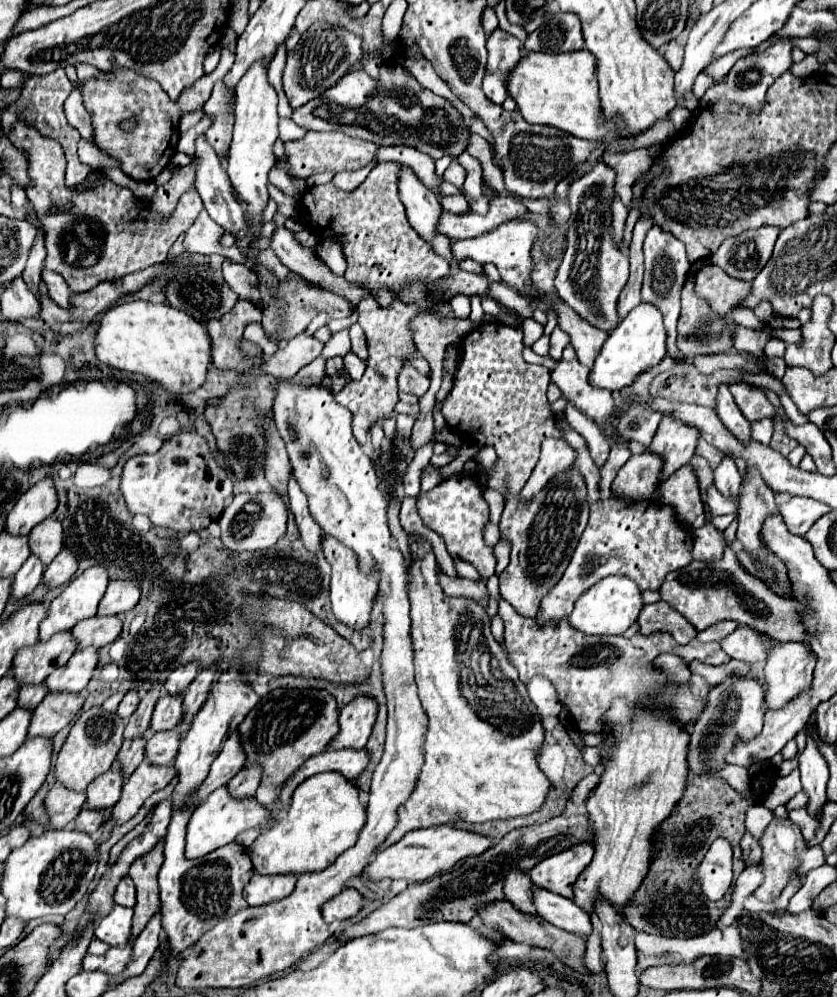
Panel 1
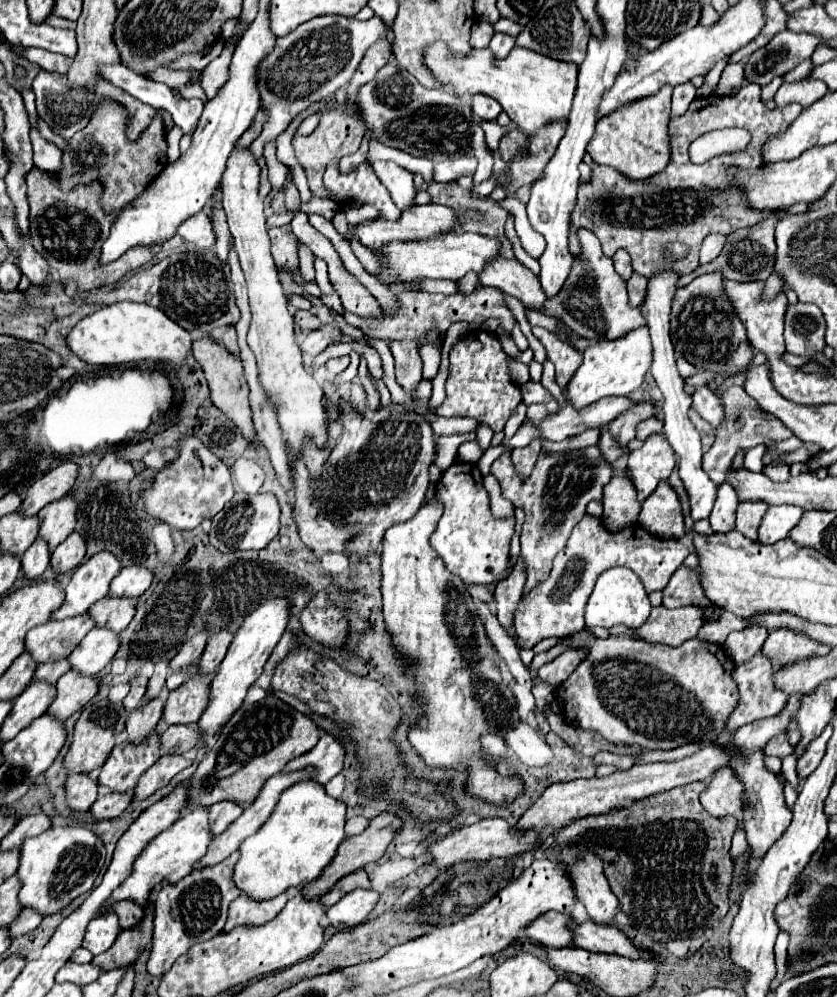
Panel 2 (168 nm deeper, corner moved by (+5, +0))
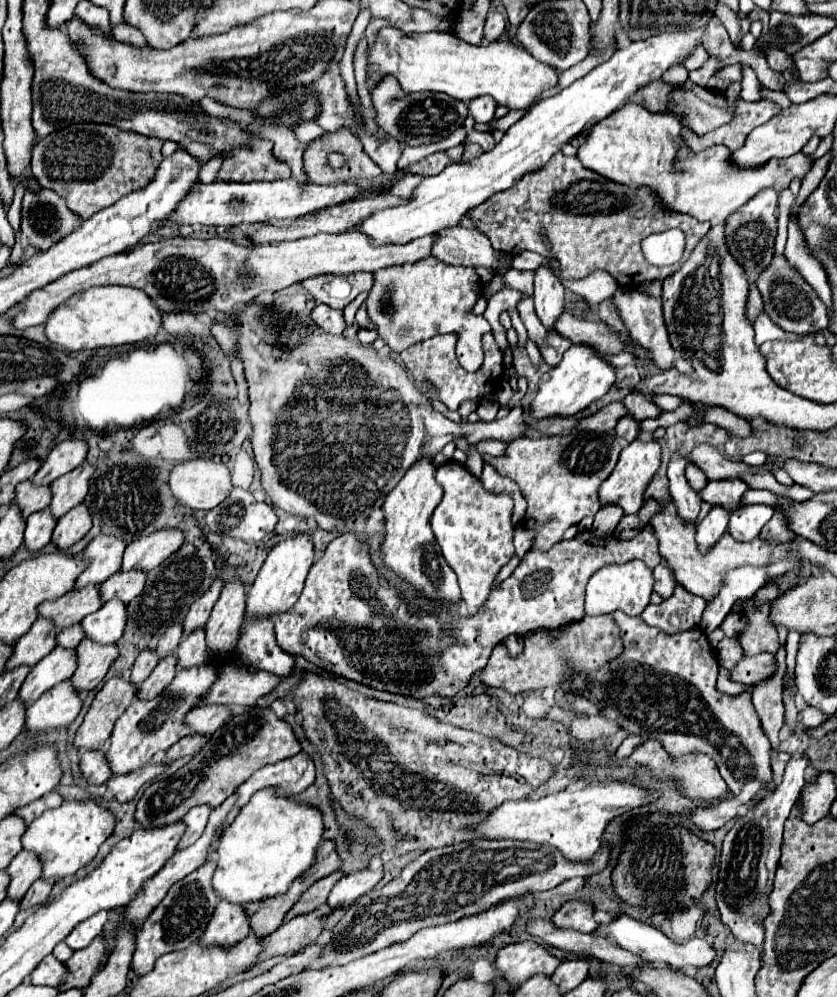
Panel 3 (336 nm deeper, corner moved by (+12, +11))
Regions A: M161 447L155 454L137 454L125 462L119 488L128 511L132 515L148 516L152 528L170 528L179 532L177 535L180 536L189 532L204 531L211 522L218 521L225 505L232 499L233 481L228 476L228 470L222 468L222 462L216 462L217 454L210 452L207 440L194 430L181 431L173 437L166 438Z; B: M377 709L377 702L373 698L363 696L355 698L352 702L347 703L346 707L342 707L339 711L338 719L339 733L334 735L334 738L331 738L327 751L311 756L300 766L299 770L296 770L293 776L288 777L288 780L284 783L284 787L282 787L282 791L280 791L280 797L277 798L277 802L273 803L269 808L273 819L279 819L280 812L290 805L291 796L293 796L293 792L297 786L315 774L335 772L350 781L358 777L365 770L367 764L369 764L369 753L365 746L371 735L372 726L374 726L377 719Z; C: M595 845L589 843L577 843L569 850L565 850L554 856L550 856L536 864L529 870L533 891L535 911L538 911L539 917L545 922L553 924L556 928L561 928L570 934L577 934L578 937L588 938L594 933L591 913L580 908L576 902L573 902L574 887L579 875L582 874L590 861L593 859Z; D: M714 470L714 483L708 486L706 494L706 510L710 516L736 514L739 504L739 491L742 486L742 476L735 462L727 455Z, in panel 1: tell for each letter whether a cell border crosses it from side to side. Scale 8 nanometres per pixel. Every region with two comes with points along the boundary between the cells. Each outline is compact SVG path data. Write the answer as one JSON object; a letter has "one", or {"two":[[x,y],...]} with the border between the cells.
{"A":"one","B":{"two":[[364,748],[345,748],[327,750]]},"C":{"two":[[533,885],[553,892],[572,899]]},"D":{"two":[[712,485],[726,497],[737,498]]}}

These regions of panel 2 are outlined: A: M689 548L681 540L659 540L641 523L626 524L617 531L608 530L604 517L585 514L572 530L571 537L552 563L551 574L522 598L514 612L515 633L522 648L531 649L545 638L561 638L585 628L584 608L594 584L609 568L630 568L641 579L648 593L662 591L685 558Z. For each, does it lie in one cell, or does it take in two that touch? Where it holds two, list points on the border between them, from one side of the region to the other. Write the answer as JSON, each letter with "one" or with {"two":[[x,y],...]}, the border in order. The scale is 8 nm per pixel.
{"A":"one"}

